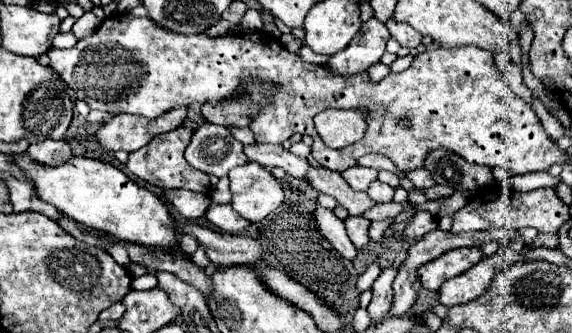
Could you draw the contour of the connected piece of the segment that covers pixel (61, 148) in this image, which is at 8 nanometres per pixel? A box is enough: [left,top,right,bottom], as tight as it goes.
[24,139,72,167]

